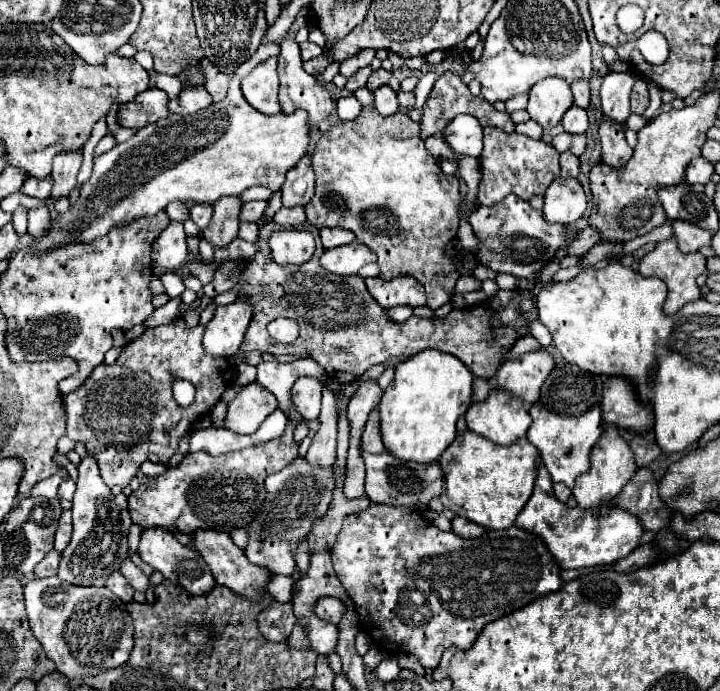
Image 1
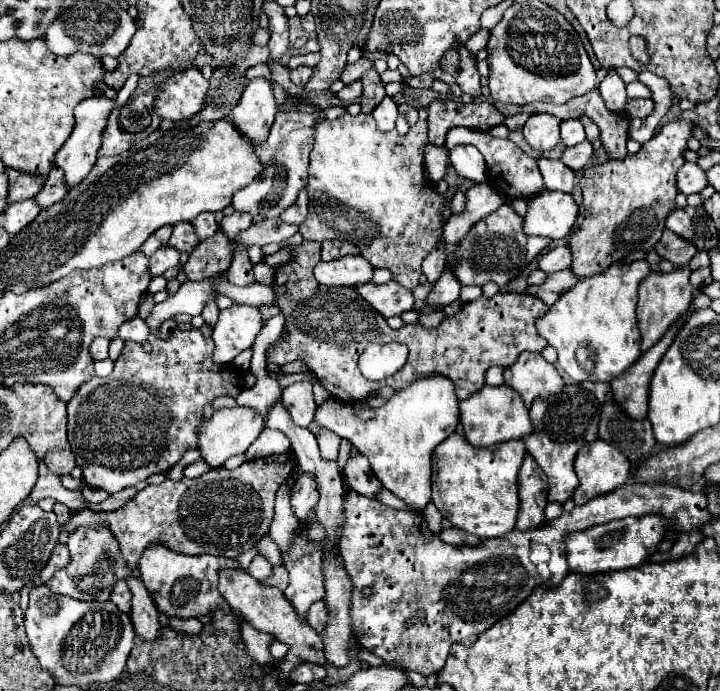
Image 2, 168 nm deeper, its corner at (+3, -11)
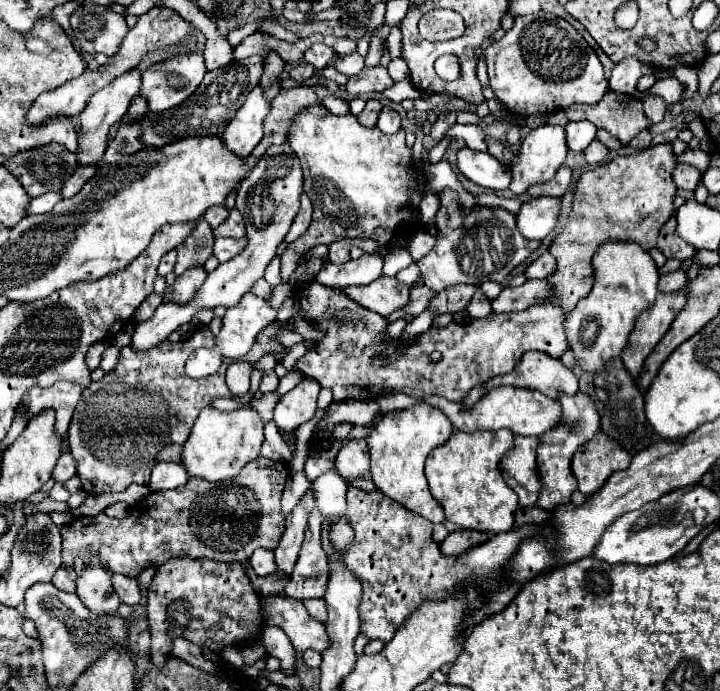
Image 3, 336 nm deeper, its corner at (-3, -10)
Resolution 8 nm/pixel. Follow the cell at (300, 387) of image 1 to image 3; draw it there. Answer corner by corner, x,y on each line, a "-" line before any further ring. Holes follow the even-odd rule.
304,378
296,388
280,398
274,410
274,422
280,432
294,432
300,424
314,418
318,392
320,384
316,380

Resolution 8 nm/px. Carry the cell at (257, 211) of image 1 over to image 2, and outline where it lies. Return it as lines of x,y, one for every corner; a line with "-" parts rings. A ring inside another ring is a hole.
232,213
230,217
224,217
220,221
220,229
230,237
234,239
234,235
240,235
242,231
246,231
246,227
252,225
252,215
246,215
246,213

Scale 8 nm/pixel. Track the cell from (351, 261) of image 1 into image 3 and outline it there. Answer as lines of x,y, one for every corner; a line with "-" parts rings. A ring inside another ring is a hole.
364,254
358,260
348,260
346,264
328,264
316,276
316,282
322,286
344,290
348,286
364,286
382,276
382,256
380,254

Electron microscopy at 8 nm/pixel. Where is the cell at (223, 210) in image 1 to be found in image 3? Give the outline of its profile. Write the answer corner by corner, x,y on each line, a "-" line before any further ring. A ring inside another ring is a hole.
190,268
182,276
178,276
176,282
172,284
172,294
170,294
168,302
186,304
188,300
194,298
194,294
200,290
200,286
204,284
204,280
206,280
204,268

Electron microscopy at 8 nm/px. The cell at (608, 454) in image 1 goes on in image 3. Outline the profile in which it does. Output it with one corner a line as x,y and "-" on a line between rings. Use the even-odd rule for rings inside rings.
598,432
590,442
578,448
572,458
572,472
578,480
578,490
584,496
594,494
618,470
626,470
630,454
618,442

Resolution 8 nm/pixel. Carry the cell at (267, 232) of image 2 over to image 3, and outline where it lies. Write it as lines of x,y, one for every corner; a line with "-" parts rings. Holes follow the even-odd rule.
218,238
214,242
214,256
218,258
218,262
228,262
230,258
234,258
236,254
240,254
246,246
246,238

